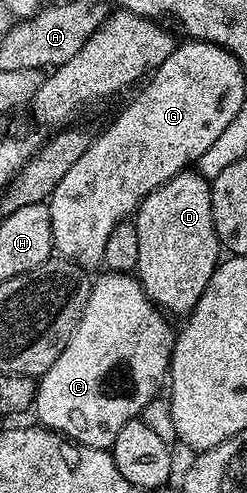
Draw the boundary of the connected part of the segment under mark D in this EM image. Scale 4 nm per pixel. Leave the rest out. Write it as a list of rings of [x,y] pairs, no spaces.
[[[183,171],[166,184],[156,187],[138,204],[132,217],[136,227],[136,239],[140,243],[140,259],[136,276],[142,282],[142,290],[151,301],[167,314],[189,314],[200,295],[210,286],[214,270],[220,264],[220,242],[212,223],[212,195],[210,181],[196,171]]]

